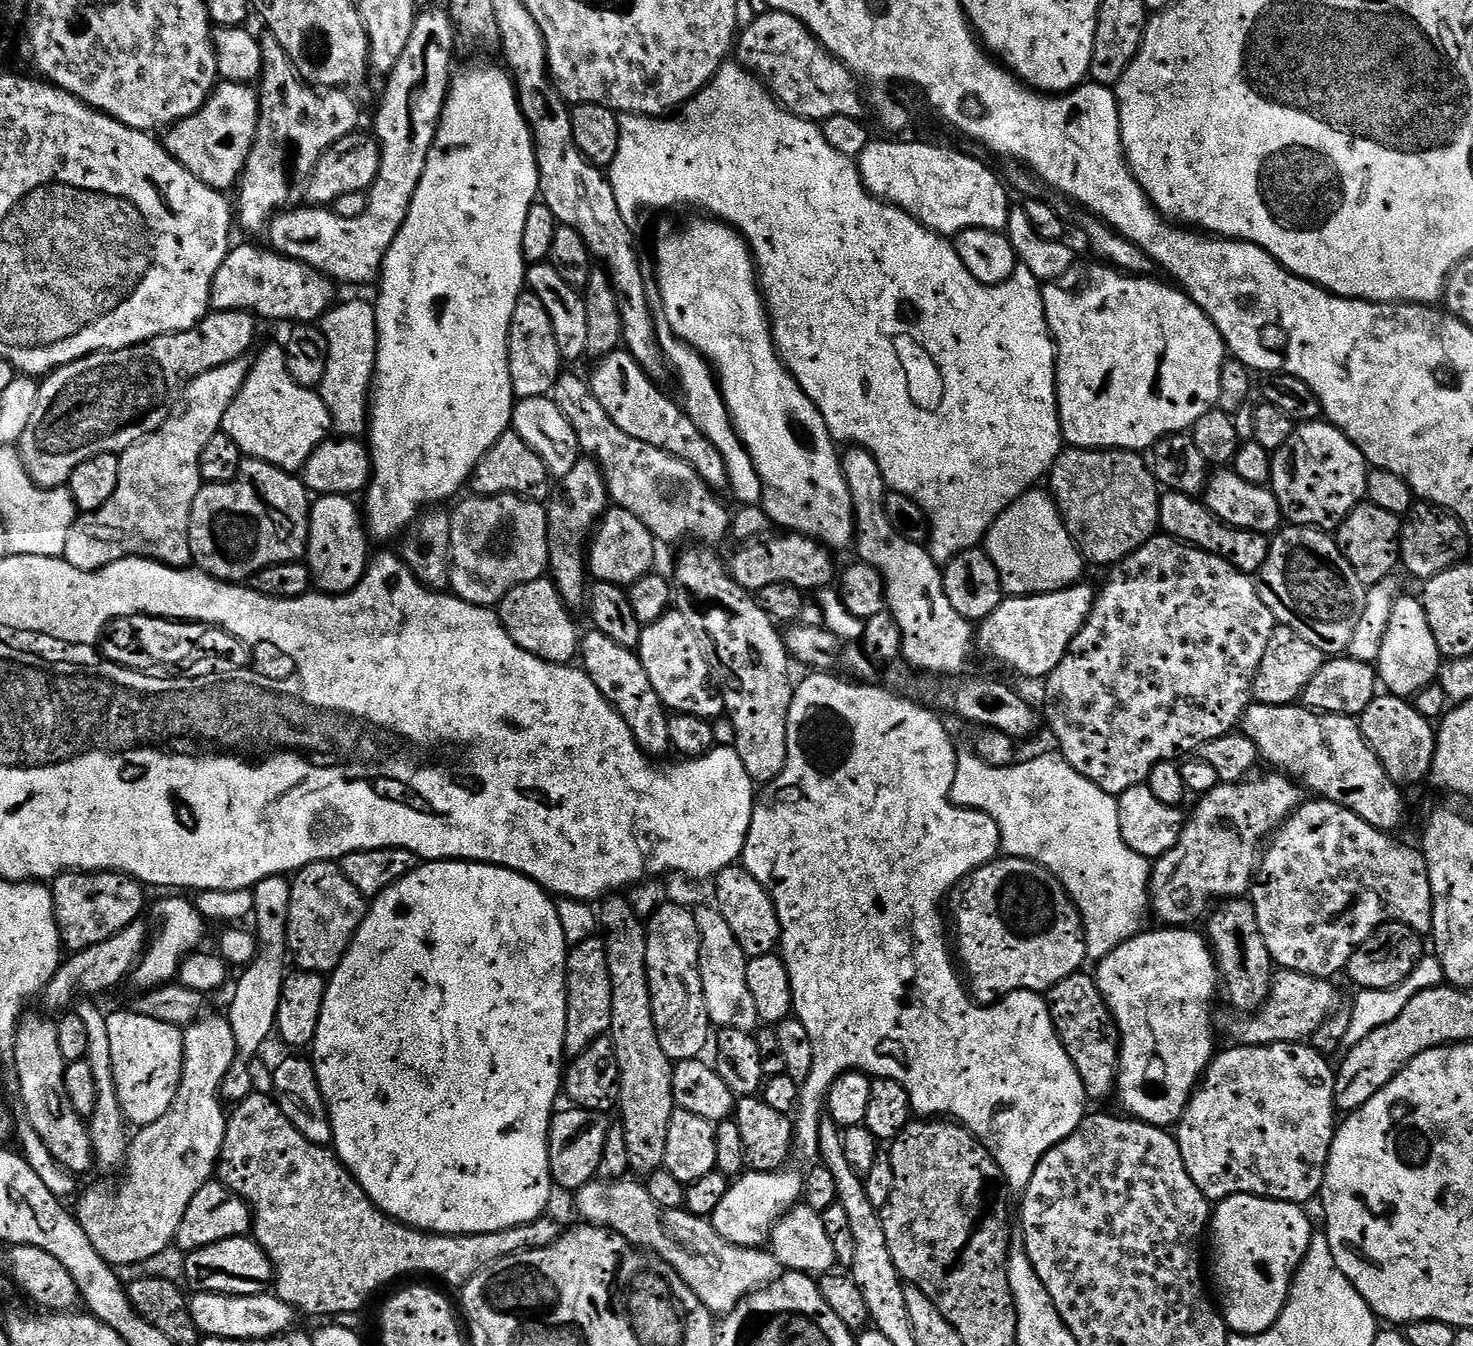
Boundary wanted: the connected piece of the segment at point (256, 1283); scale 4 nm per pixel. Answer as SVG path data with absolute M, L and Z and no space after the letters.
M237 1234L228 1240L214 1242L205 1248L187 1253L184 1276L193 1293L213 1292L219 1296L262 1296L274 1280L272 1259L251 1235Z

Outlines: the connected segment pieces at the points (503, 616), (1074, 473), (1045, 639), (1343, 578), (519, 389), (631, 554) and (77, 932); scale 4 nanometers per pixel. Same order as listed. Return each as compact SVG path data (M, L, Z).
M548 578L531 580L510 588L498 605L500 624L507 630L510 639L543 658L549 655L547 652L559 646L560 640L577 639L576 624L570 613L556 585Z
M1065 447L1052 470L1046 484L1052 487L1051 499L1063 527L1068 528L1075 547L1081 557L1092 564L1119 565L1127 561L1145 542L1157 535L1160 524L1160 492L1149 465L1143 455L1119 450L1093 450L1091 448Z
M1085 582L1070 584L1057 592L1041 592L1035 596L1005 597L995 608L993 614L982 620L974 636L975 649L979 649L986 657L993 658L1000 664L1005 664L1012 672L1028 678L1047 678L1062 662L1067 648L1074 641L1075 635L1082 630L1092 613L1092 603L1096 600L1096 592Z
M1284 526L1271 537L1266 560L1254 579L1258 598L1266 602L1277 625L1294 630L1325 657L1336 658L1354 638L1365 593L1343 563L1331 564L1324 556L1340 556L1340 548L1331 535L1318 528Z
M521 292L508 327L508 365L513 397L520 402L536 402L539 396L547 397L562 375L560 364L562 346L556 341L556 325L552 323L550 314L546 314L546 306L542 306L535 292Z
M612 506L600 516L595 525L596 541L592 549L586 552L586 568L596 575L595 579L602 584L627 586L638 578L649 575L653 571L652 559L656 556L657 541L642 521L632 516L626 509Z
M65 872L51 881L50 891L60 942L69 953L106 942L126 926L137 923L144 908L145 889L123 874Z

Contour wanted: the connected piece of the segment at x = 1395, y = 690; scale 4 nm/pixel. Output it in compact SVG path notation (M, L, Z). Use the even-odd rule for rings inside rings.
M1406 596L1397 599L1388 623L1378 657L1378 680L1383 687L1384 684L1388 687L1385 689L1391 695L1412 698L1439 677L1442 657L1438 642L1434 642L1423 603L1417 597L1415 600L1412 596Z

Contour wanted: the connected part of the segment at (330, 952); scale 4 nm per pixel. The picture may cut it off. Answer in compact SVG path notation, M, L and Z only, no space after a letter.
M323 860L317 864L307 864L299 872L291 877L292 889L287 893L290 898L290 910L288 911L288 955L291 963L302 972L319 972L331 974L340 965L340 960L348 952L352 939L356 937L356 931L360 929L360 923L364 915L368 913L369 901L361 894L354 882L344 877L344 871L339 863Z

